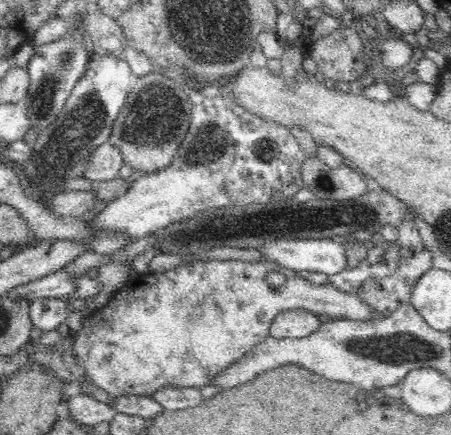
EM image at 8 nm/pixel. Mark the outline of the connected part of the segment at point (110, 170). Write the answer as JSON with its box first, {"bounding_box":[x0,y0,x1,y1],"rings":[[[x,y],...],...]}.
{"bounding_box":[84,143,123,184],"rings":[[[111,143],[100,145],[90,157],[84,178],[95,184],[114,180],[123,164],[123,154],[118,147]]]}

